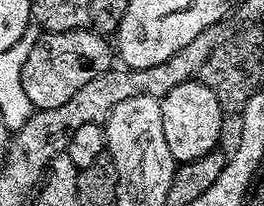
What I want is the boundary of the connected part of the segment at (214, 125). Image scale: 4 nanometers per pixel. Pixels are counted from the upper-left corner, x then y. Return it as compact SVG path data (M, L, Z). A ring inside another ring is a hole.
M198 79L186 80L181 86L173 86L173 90L169 90L169 94L165 94L161 101L162 127L165 130L166 145L169 146L169 151L176 162L179 164L193 162L195 158L201 158L220 147L219 135L223 132L225 113L217 102L217 94L213 94L209 86L199 83Z

